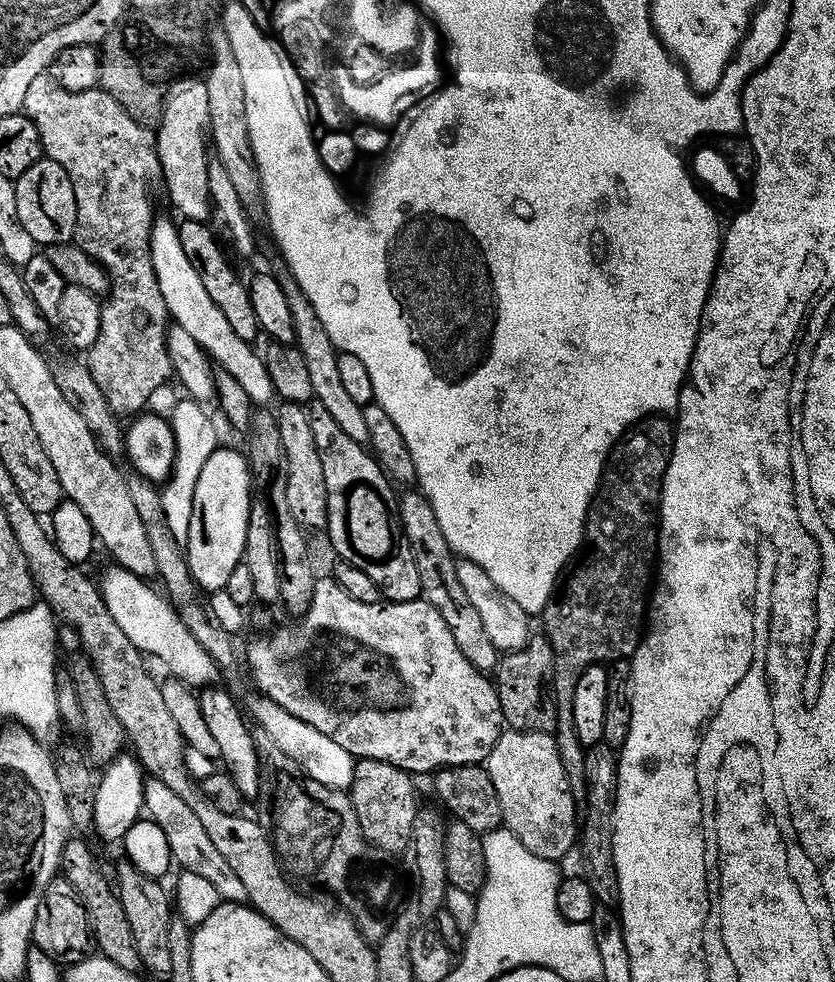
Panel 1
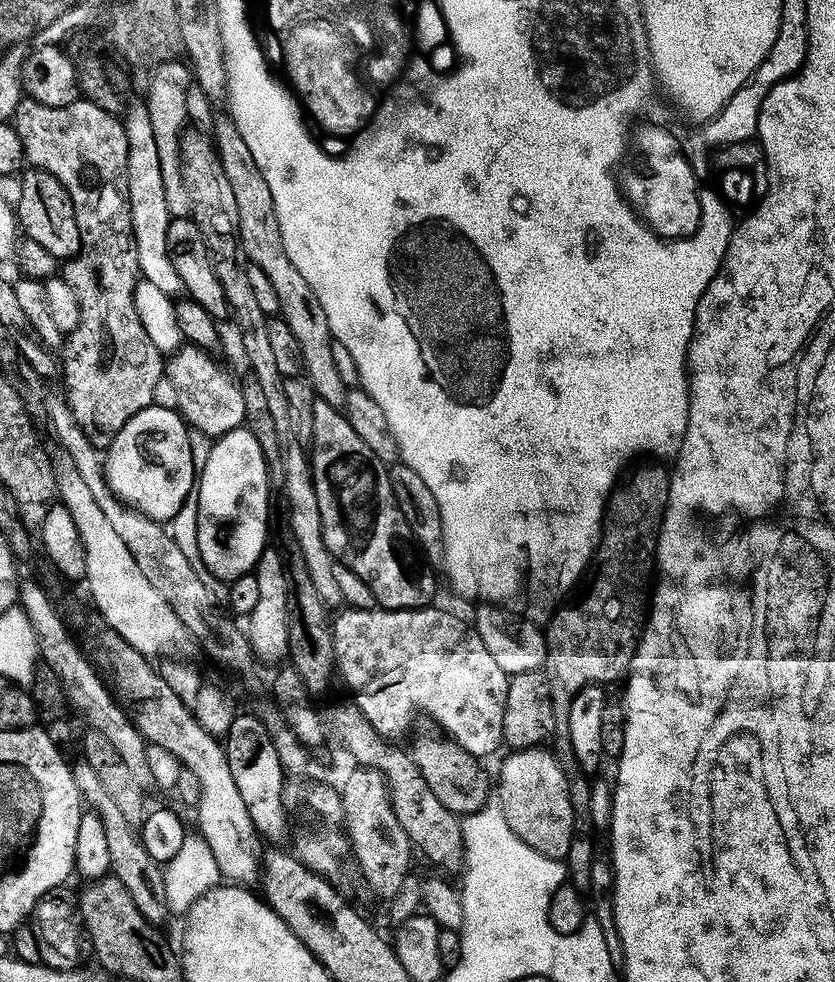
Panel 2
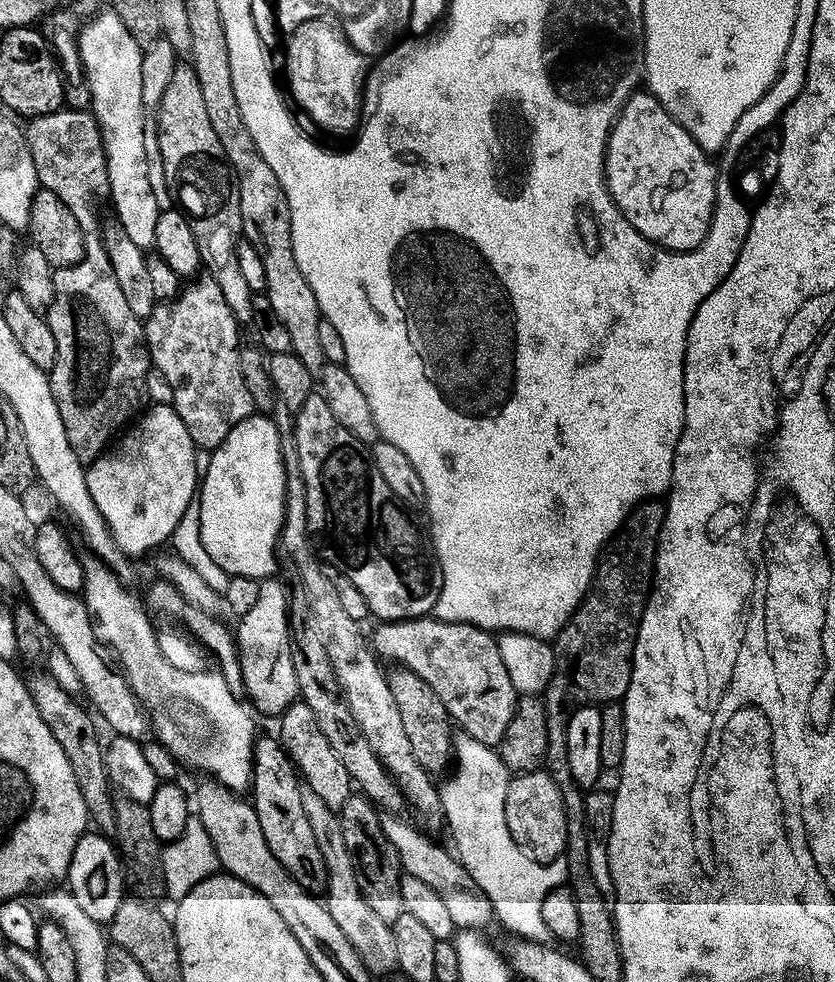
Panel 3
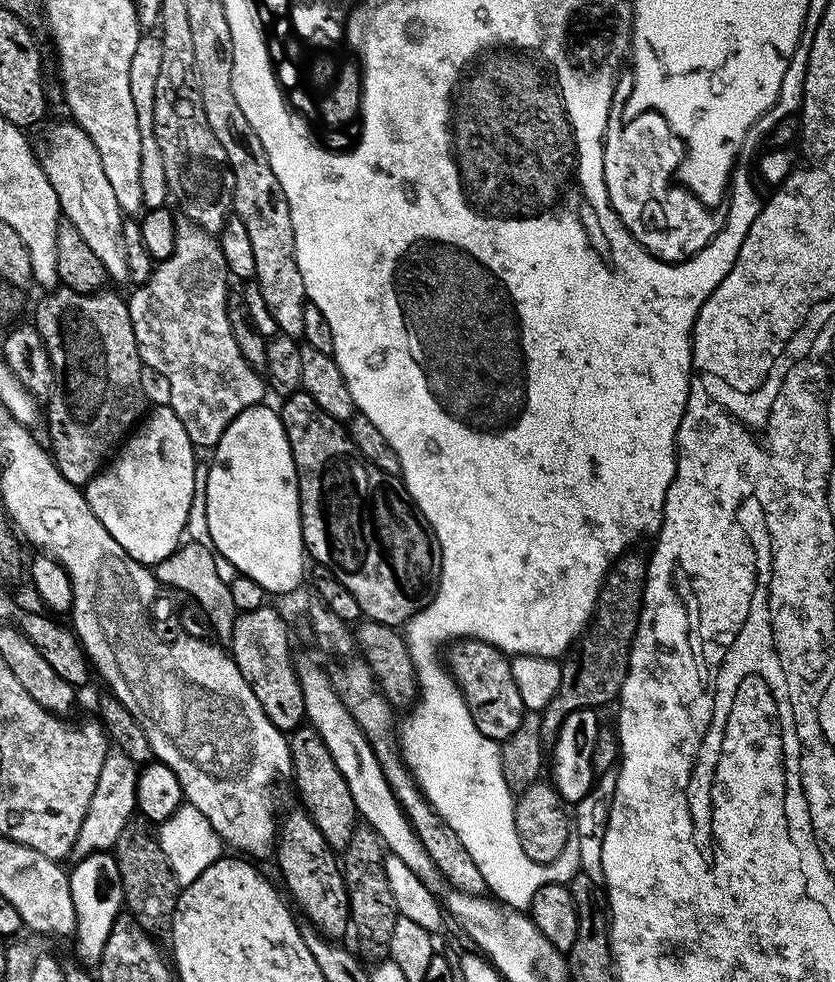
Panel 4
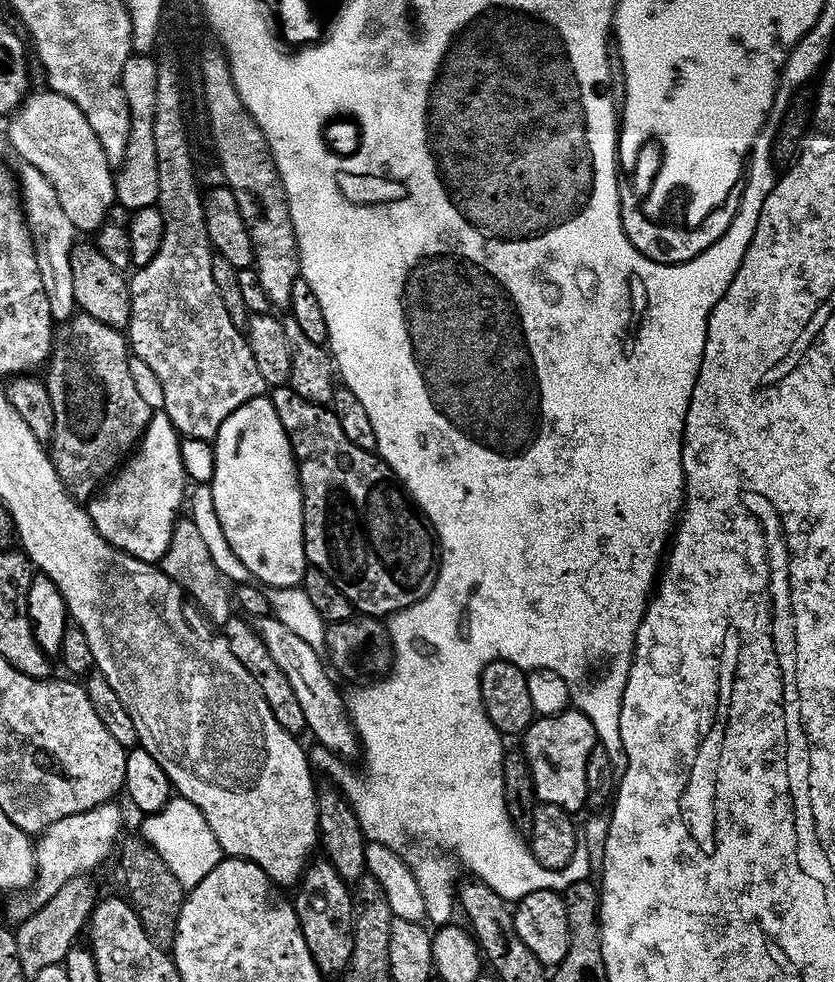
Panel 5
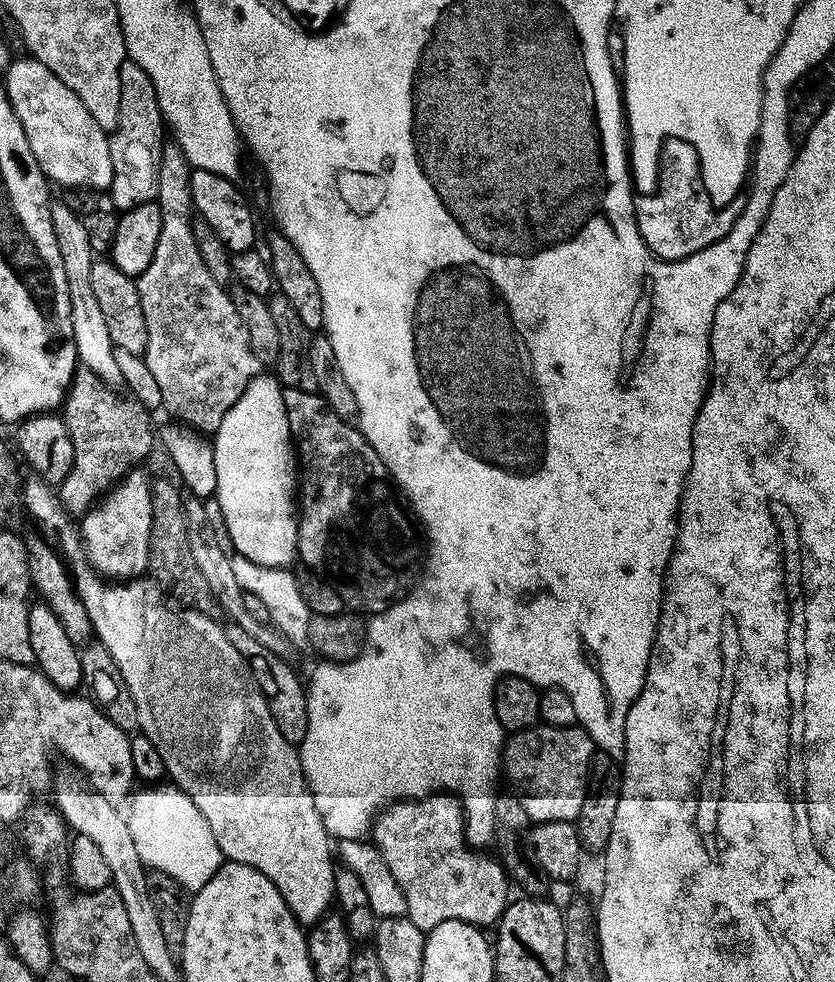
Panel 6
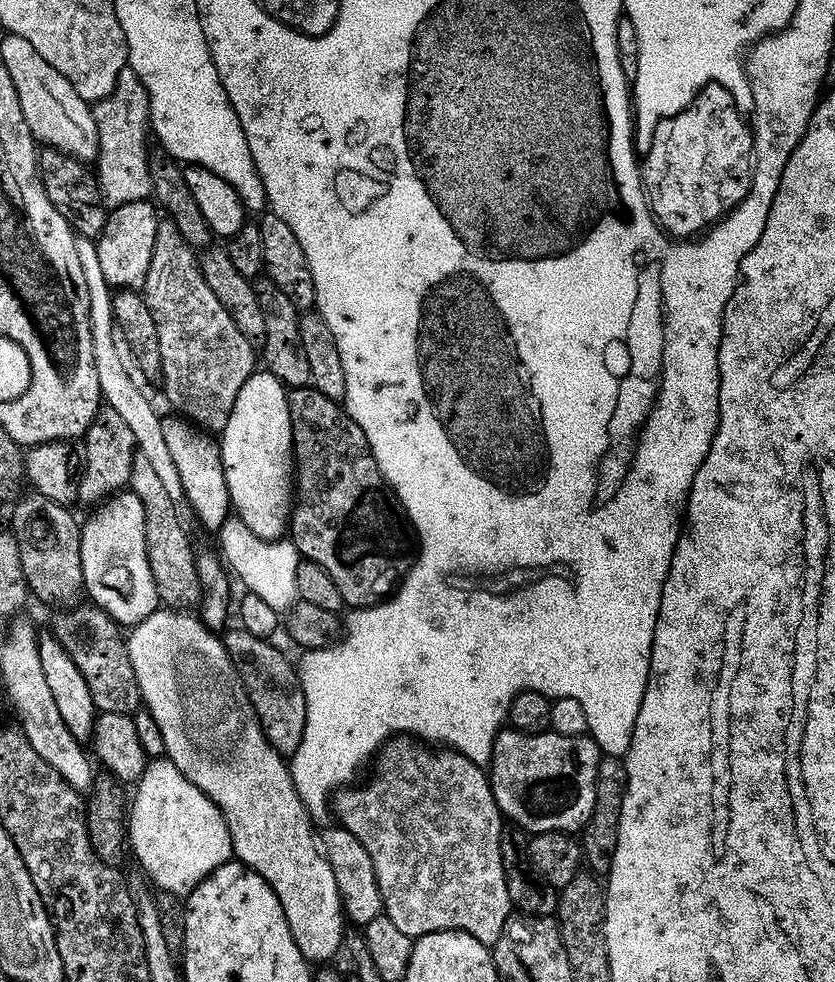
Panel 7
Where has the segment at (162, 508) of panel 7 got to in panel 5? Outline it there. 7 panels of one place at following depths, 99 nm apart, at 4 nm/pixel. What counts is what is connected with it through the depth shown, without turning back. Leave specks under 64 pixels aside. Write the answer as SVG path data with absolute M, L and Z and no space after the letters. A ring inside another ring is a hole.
M182 516L177 519L172 528L170 546L167 547L167 552L160 561L160 569L179 585L182 592L196 600L207 616L216 623L216 626L222 626L234 614L231 593L229 589L227 592L224 588L223 577L214 566L214 562L210 558L210 550L207 549L201 531L198 530L198 526L194 524L191 517Z

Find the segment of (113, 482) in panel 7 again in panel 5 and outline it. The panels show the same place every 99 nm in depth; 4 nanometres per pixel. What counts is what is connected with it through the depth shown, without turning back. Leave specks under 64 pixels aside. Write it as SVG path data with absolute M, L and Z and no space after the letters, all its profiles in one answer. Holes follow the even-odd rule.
M76 314L55 329L52 355L46 361L46 383L50 402L54 402L50 455L62 486L75 500L91 500L101 485L124 463L148 429L154 409L146 406L146 401L138 395L138 390L134 387L134 378L130 378L129 355L130 345L125 333L119 328L111 328L98 322L98 318Z

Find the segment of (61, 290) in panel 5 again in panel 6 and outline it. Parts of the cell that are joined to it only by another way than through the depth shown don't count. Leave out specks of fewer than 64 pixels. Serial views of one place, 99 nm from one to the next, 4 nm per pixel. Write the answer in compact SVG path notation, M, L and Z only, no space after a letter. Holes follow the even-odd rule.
M53 203L52 225L54 234L58 238L58 246L62 254L62 266L68 275L70 286L70 298L72 299L72 329L74 330L74 342L79 363L87 371L102 378L113 386L121 383L120 371L118 370L118 358L112 347L110 330L106 330L106 318L102 318L102 310L90 290L90 266L94 259L94 253L90 246L90 238L84 229L84 221L79 215L76 216L64 204Z

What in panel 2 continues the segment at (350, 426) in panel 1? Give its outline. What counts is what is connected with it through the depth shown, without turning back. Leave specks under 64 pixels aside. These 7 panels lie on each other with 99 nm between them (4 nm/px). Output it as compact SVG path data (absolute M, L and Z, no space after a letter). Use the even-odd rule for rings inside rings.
M231 118L217 119L211 130L211 135L214 137L216 155L222 162L222 170L230 182L230 190L234 190L234 202L238 202L236 226L240 230L240 251L244 253L248 264L258 266L258 270L262 270L262 274L266 274L270 286L274 286L275 292L278 293L278 306L280 307L278 315L284 319L286 326L290 326L290 330L294 333L294 338L302 350L302 362L304 363L302 372L309 386L315 392L316 399L325 400L330 402L330 406L343 409L346 389L342 377L338 374L338 365L334 363L334 353L330 350L333 341L330 322L326 322L326 310L322 310L322 302L318 302L318 294L314 294L314 290L310 290L310 282L306 282L306 278L302 278L302 273L294 270L294 262L290 262L290 258L286 258L286 250L282 246L282 234L278 230L278 214L274 214L274 200L270 198L270 188L266 186L266 180L262 178L262 172L258 170L258 166L250 154L250 148L246 146L246 142L242 142L242 134L238 134L238 126Z

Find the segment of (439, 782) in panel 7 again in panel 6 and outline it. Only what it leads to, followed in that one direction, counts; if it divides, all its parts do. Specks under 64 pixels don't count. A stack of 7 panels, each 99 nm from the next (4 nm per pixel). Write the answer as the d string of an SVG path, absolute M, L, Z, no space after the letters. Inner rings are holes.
M433 794L389 804L377 815L370 836L405 895L406 915L414 926L427 930L451 920L477 926L495 925L510 903L510 881L500 860L491 860L480 852L468 849L470 840L466 835L464 805L455 795Z

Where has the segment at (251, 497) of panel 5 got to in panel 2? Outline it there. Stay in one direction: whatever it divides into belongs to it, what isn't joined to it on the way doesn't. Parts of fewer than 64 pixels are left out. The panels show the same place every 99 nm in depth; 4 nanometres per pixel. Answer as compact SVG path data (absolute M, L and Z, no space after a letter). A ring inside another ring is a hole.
M247 426L219 437L202 465L194 495L198 506L198 550L207 571L231 582L253 571L270 540L268 463Z

